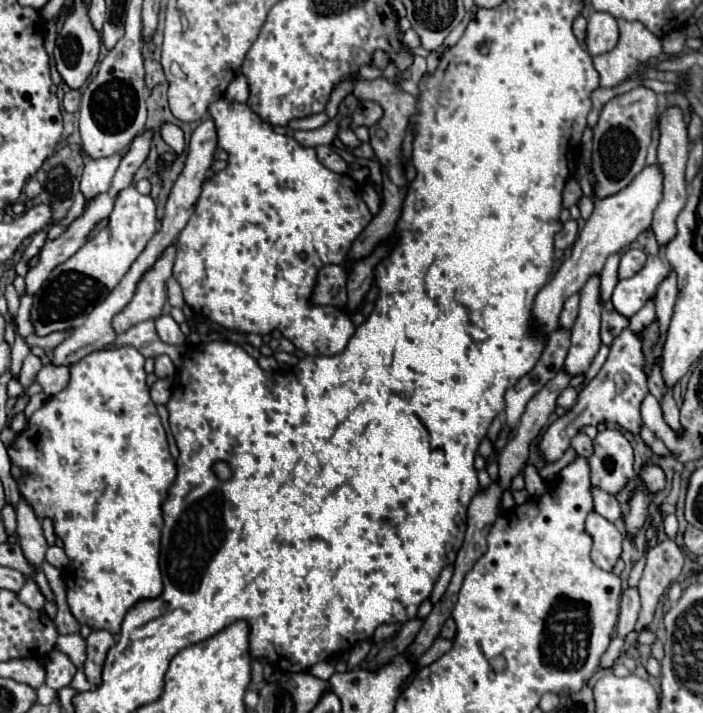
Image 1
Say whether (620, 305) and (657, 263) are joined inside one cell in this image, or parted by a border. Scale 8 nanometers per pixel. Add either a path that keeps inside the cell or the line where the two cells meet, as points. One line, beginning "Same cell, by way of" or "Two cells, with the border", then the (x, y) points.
Same cell, by way of (627, 305), (639, 288)

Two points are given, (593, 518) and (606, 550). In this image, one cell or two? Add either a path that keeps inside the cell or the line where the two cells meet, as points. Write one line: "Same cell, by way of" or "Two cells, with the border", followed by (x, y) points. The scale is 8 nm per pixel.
Same cell, by way of (605, 532)

